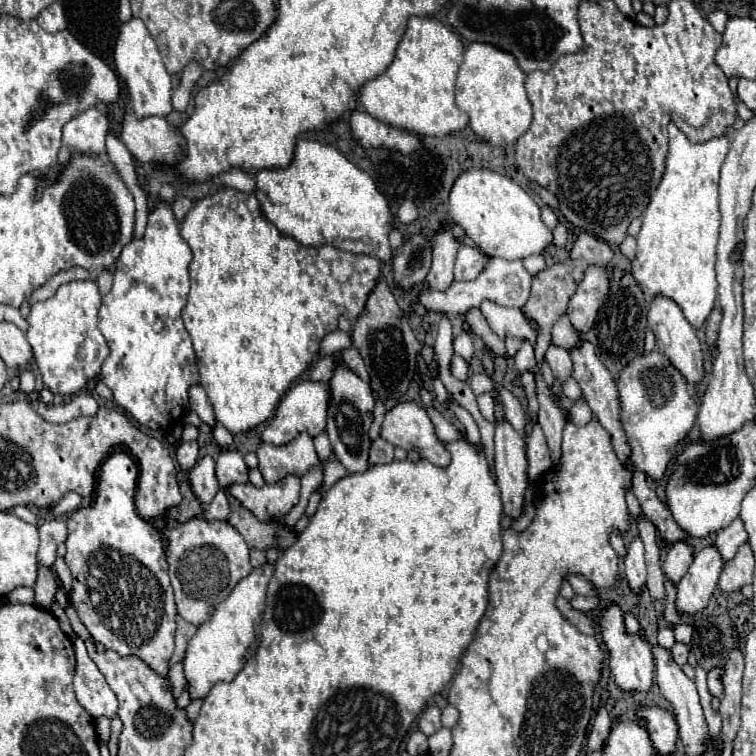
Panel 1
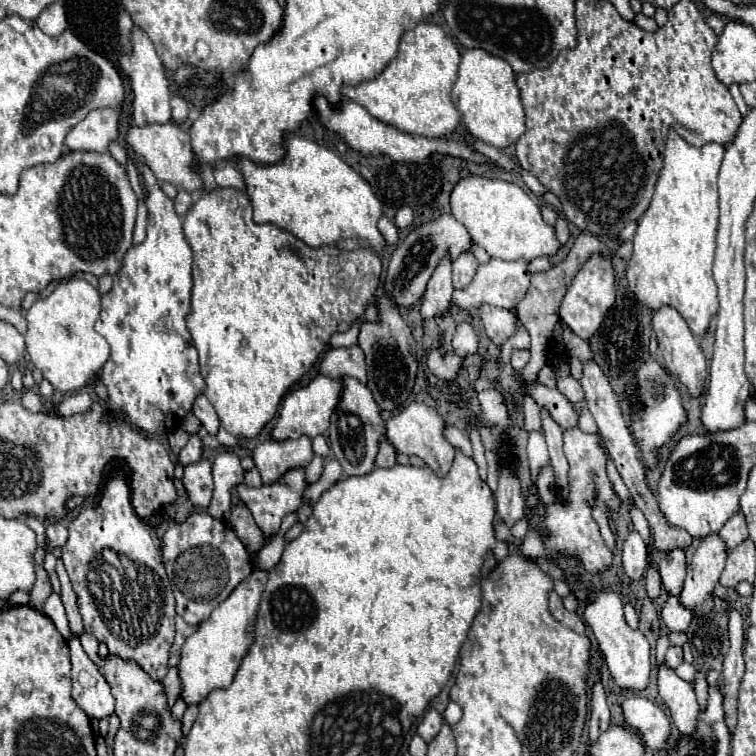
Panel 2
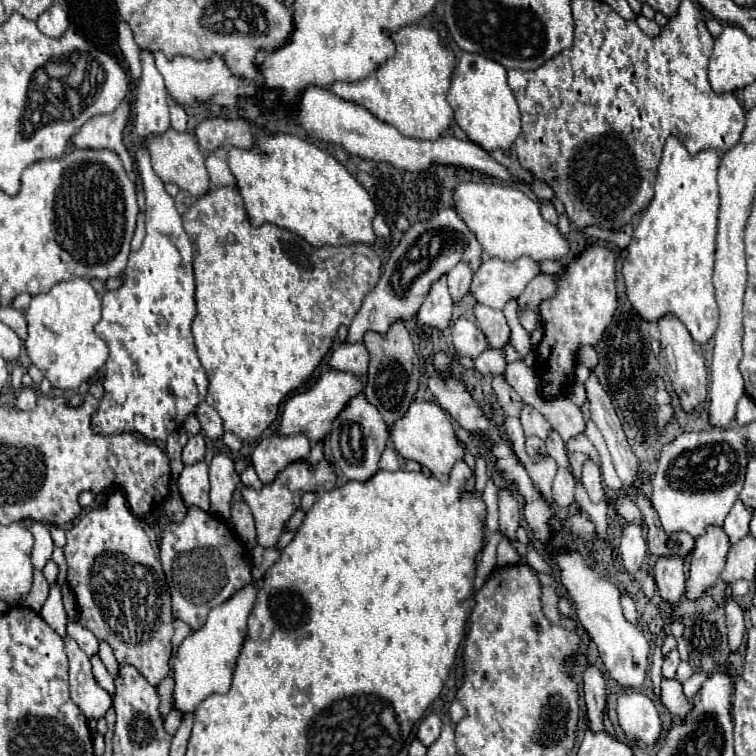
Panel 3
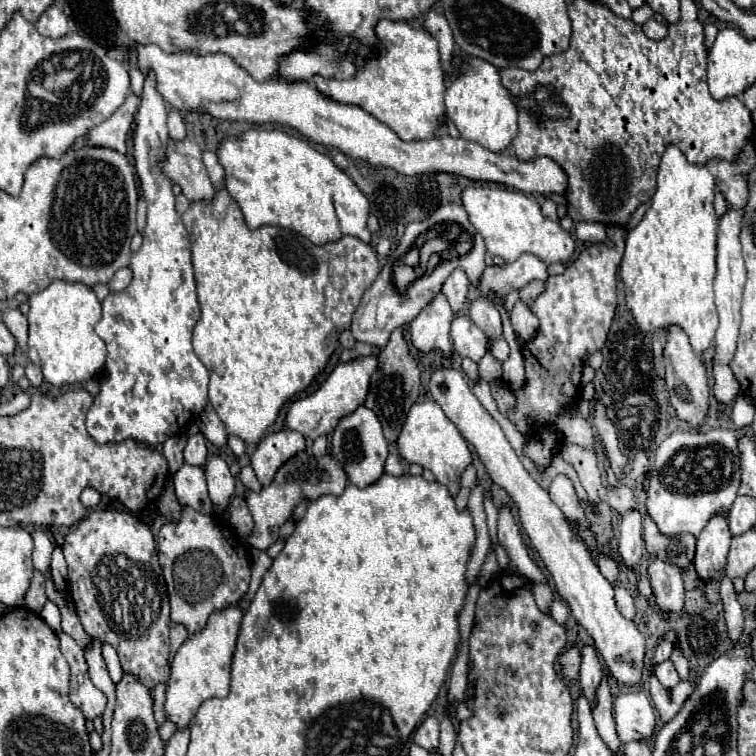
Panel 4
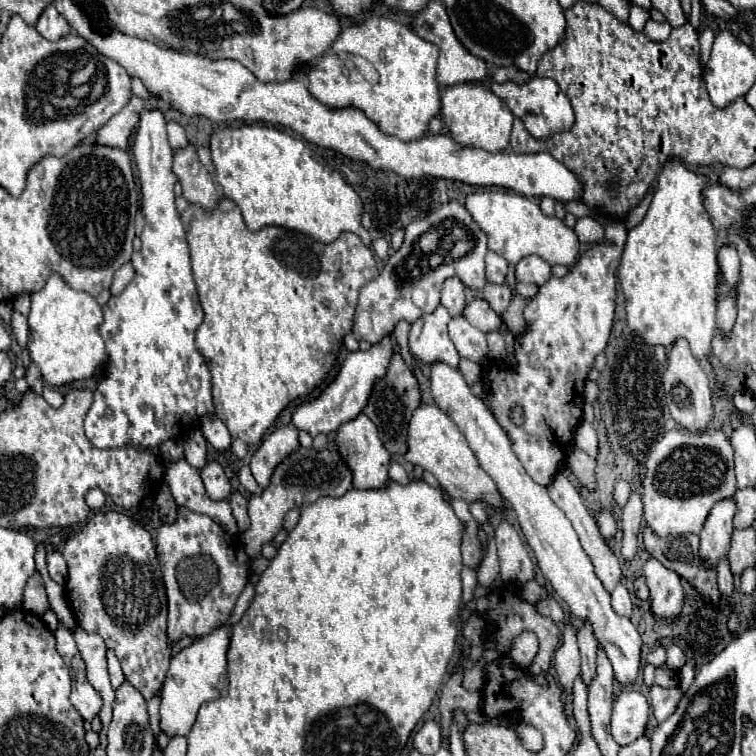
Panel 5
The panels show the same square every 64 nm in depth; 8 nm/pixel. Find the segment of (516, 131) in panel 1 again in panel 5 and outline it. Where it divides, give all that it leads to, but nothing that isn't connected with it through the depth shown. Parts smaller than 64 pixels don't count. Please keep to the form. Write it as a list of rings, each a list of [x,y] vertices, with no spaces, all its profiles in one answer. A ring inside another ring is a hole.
[[[488,82],[448,86],[442,94],[442,120],[452,140],[464,148],[474,146],[488,152],[502,152],[508,146],[514,116],[508,106],[496,98]]]

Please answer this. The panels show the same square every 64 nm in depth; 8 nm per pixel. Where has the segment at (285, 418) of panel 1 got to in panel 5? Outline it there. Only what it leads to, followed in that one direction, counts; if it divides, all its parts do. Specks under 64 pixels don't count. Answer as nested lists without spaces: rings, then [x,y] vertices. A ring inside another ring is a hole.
[[[386,334],[378,344],[372,344],[370,350],[362,352],[350,352],[338,372],[338,376],[334,378],[332,384],[326,386],[326,390],[312,402],[304,402],[300,404],[294,414],[292,414],[292,424],[298,428],[298,430],[306,430],[310,432],[310,436],[316,436],[320,432],[328,434],[328,432],[334,432],[338,430],[344,422],[350,422],[352,418],[356,418],[368,398],[370,398],[370,392],[374,388],[374,382],[378,378],[384,378],[390,362],[392,362],[392,356],[394,356],[394,340],[390,334]]]

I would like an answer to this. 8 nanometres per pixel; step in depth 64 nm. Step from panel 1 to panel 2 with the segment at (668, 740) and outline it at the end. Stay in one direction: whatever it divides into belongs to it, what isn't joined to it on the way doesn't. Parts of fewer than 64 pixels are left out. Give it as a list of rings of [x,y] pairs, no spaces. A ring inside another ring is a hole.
[[[632,694],[622,702],[624,724],[636,730],[642,742],[652,750],[664,750],[666,738],[670,734],[670,722],[666,714],[648,698]]]

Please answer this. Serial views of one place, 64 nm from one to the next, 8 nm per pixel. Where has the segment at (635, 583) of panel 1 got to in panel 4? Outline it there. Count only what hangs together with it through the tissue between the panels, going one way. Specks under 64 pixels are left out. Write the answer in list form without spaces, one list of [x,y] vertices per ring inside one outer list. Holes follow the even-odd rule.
[[[638,508],[628,510],[622,516],[620,522],[620,538],[618,538],[618,552],[626,566],[634,566],[642,552],[644,552],[644,540],[642,540],[642,512]]]

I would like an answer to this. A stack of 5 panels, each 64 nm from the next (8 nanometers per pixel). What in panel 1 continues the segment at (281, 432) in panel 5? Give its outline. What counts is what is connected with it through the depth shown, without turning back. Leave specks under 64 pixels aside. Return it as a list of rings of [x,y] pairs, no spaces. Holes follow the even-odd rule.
[[[300,434],[284,446],[260,444],[256,456],[260,462],[258,468],[266,484],[276,484],[280,478],[288,474],[304,476],[308,468],[312,468],[318,462],[318,454],[314,450],[312,440],[314,438],[310,434]]]

